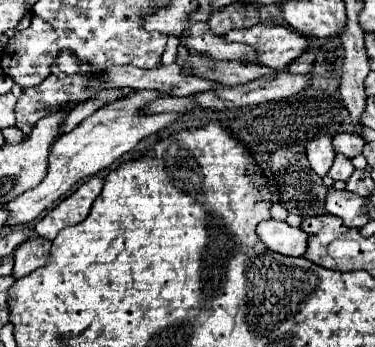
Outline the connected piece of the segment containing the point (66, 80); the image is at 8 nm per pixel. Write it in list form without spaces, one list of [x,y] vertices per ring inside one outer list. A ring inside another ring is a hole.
[[[60,52],[60,56],[56,58],[56,64],[52,68],[52,76],[48,76],[48,80],[44,80],[36,88],[26,88],[22,92],[22,96],[18,98],[18,102],[16,102],[16,126],[24,134],[28,134],[40,118],[44,118],[52,112],[58,112],[68,102],[84,102],[86,98],[92,98],[94,92],[88,90],[88,80],[94,76],[94,72],[96,70],[90,64],[80,64],[70,52]]]

